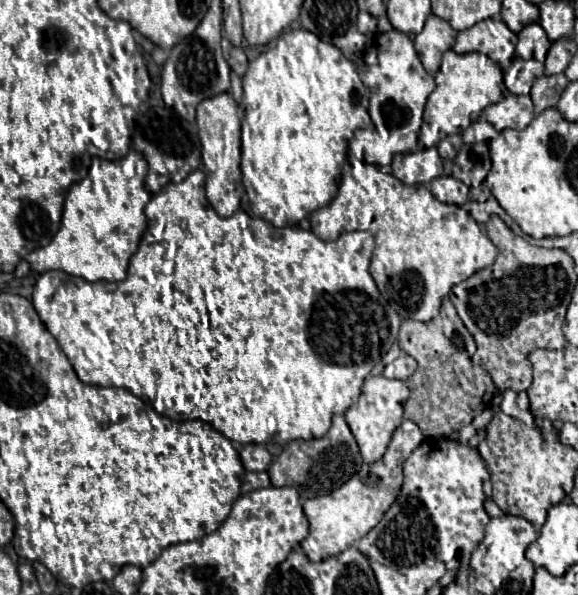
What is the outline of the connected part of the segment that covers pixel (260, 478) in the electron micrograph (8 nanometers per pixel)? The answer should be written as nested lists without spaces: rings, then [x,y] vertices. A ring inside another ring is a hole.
[[[249,473],[247,475],[247,483],[243,485],[245,491],[251,491],[251,489],[257,489],[257,487],[269,487],[269,477],[267,473]],[[263,483],[263,485],[261,485]]]

